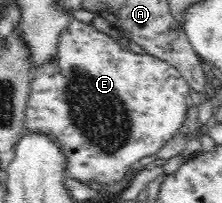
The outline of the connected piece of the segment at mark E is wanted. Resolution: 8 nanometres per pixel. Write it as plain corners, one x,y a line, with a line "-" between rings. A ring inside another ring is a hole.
70,16
65,23
65,28
57,33
57,44
55,45
55,56
51,60
44,60
39,64
31,64
28,70
27,94
25,95
24,113
21,118
21,131
24,135
37,133
47,137
61,153
63,157
63,169
65,174
83,184
96,181
100,185
110,185
120,181
126,175
130,166
140,159
157,153
182,127
186,119
190,103
190,87
187,81
180,75
179,71
166,61
147,53
138,53
128,47
124,47
118,37
114,38
98,31
93,24
80,21
75,16

